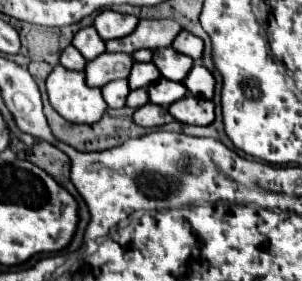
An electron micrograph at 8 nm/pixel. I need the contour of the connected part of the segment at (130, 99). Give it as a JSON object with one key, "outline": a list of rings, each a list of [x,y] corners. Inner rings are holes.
{"outline":[[[135,89],[127,95],[127,107],[131,107],[131,109],[139,109],[145,103],[149,103],[149,95],[145,89]]]}

